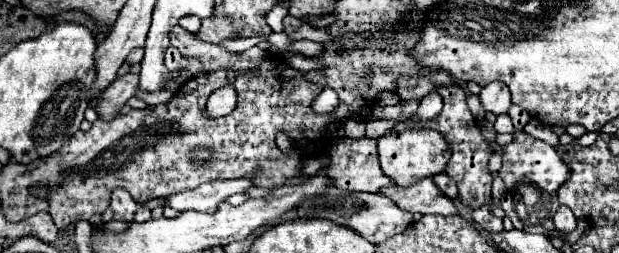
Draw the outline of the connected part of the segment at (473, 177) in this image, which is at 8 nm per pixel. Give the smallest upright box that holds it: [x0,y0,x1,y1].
[434,82,494,208]

